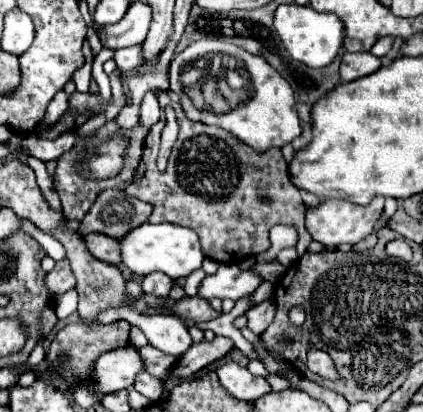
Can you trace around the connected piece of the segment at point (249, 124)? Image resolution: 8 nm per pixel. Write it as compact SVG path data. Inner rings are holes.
M202 39L202 53L198 57L204 57L206 53L224 53L224 55L230 55L230 57L236 57L238 61L242 61L246 65L246 71L250 75L250 80L254 84L256 93L248 101L240 103L240 107L224 113L224 115L216 115L216 113L208 113L208 111L202 111L202 109L196 109L194 103L190 101L190 97L184 93L184 87L180 83L180 73L182 69L190 63L190 59L186 55L190 55L188 51L184 53L178 53L176 59L172 61L170 65L170 89L172 91L178 91L180 99L182 99L182 107L184 107L184 113L188 119L192 121L200 121L200 123L206 123L206 125L216 125L216 127L222 127L226 131L230 131L232 135L236 135L240 141L244 141L248 147L256 149L256 153L262 153L262 151L268 151L272 147L278 147L282 149L286 143L290 143L292 139L296 139L300 133L302 133L302 125L300 125L300 117L296 113L296 99L294 99L294 91L290 87L290 83L272 67L264 61L264 57L260 55L252 55L232 43L224 43L224 41L218 41L218 39Z

